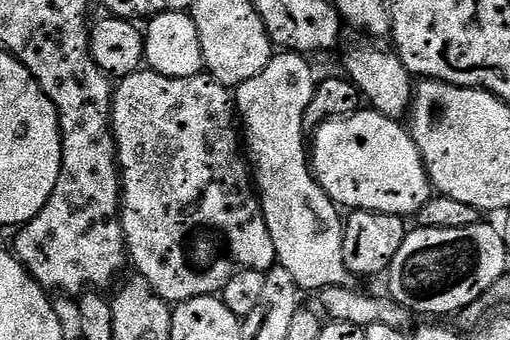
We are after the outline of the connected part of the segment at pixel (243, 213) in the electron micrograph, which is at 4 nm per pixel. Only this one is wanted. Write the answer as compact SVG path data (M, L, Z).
M138 69L120 80L113 92L113 140L117 143L117 165L121 173L121 228L125 234L125 249L131 263L137 266L136 274L146 279L150 289L166 303L176 305L195 297L216 296L239 269L266 272L277 263L275 245L272 244L264 213L261 212L261 201L251 178L250 165L239 142L235 99L230 88L216 83L205 73L190 79L176 79L163 77L148 69Z

